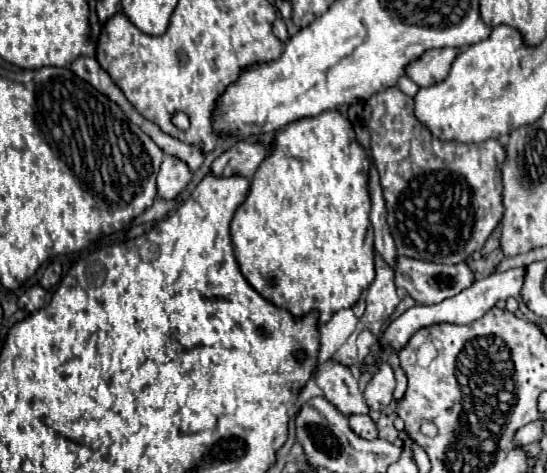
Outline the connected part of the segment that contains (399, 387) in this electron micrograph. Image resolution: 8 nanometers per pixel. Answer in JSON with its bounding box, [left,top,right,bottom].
[394,368,406,402]

